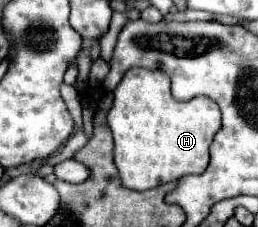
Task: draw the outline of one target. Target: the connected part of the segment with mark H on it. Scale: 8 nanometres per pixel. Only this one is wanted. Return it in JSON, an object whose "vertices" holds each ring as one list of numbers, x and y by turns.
{"vertices":[[131,68,125,72,119,86,113,90,113,106,107,114,107,124,115,140,115,166,119,170,121,182,131,190,151,190,185,174,201,174,209,164,209,146,215,132,221,128,221,110,215,100,207,96,197,96,187,102,179,102,171,96,169,78,161,70]]}

